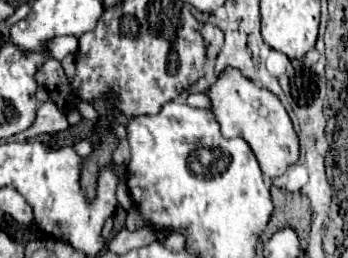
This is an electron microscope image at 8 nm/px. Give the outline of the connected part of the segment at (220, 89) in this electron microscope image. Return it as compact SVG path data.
M224 70L222 76L210 86L208 96L212 100L212 112L222 128L224 138L240 136L252 148L262 174L276 178L286 172L286 168L298 162L298 136L292 128L288 112L282 102L266 88L258 88L254 82L244 78L238 70Z

